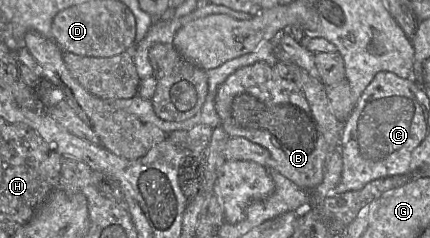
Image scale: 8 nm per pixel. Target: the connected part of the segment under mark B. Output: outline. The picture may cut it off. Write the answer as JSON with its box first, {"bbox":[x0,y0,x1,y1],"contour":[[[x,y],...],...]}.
{"bbox":[214,62,330,191],"contour":[[[257,62],[232,73],[218,87],[214,103],[220,118],[220,127],[225,133],[229,137],[246,138],[268,150],[273,161],[272,170],[292,180],[306,191],[312,191],[321,184],[330,147],[312,114],[307,99],[295,81],[282,78],[274,66]]]}

